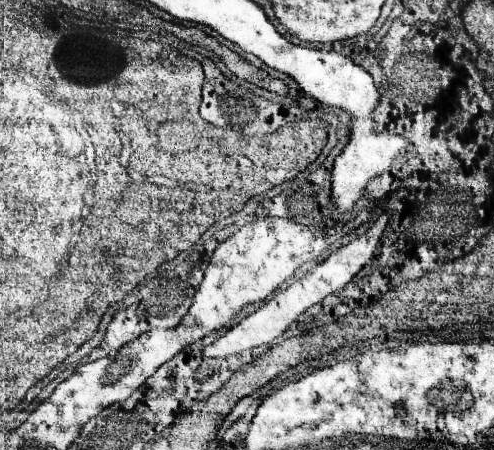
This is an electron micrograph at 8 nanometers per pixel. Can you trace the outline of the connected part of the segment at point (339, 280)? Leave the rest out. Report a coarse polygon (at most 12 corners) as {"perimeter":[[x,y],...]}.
{"perimeter":[[387,214],[225,332],[203,354],[271,344],[373,256]]}

